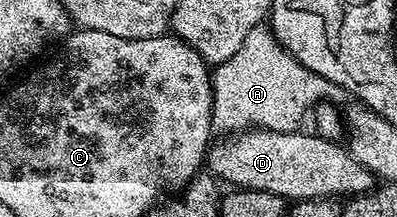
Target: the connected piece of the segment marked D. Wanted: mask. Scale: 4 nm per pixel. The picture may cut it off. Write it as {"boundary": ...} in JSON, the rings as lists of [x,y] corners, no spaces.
{"boundary":[[[246,128],[231,133],[223,142],[215,141],[208,151],[208,170],[223,183],[231,182],[231,187],[243,190],[263,190],[274,193],[287,200],[305,200],[307,198],[329,198],[346,200],[351,196],[371,193],[375,189],[374,174],[364,164],[360,164],[350,154],[345,145],[331,140],[321,133],[302,134],[303,132],[272,132],[261,128]]]}

